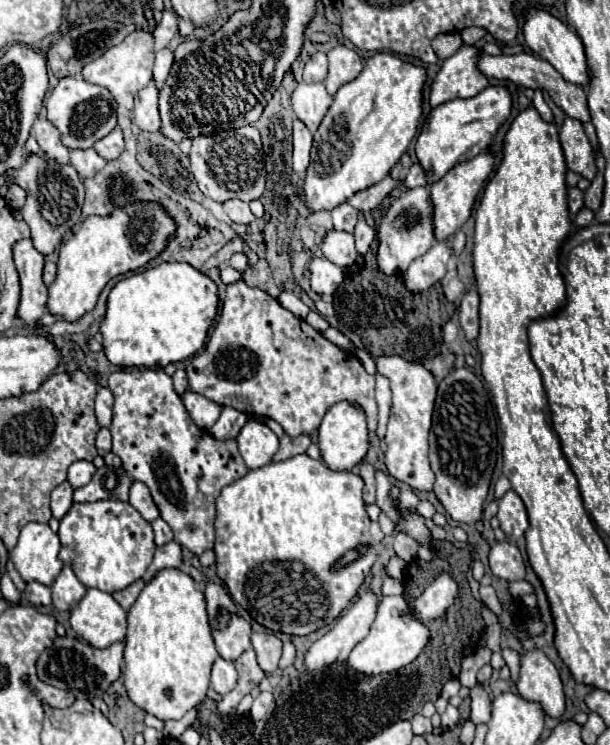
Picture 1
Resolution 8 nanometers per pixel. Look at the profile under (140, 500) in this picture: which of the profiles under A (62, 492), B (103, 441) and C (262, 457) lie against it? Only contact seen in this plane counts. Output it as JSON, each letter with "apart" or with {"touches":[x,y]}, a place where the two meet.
{"A":"apart","B":"apart","C":"apart"}

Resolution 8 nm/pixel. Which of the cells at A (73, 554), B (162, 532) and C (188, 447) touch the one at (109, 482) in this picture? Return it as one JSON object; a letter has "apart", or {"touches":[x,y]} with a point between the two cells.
{"A":{"touches":[101,500]},"B":"apart","C":{"touches":[126,473]}}

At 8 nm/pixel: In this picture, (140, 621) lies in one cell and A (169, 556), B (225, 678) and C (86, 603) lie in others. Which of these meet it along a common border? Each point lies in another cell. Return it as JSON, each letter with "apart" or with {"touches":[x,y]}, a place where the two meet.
{"A":{"touches":[164,568]},"B":{"touches":[210,672]},"C":{"touches":[126,626]}}

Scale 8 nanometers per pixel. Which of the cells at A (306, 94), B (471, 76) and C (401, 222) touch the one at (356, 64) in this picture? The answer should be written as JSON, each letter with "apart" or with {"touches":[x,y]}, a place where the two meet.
{"A":{"touches":[327,90]},"B":"apart","C":"apart"}

